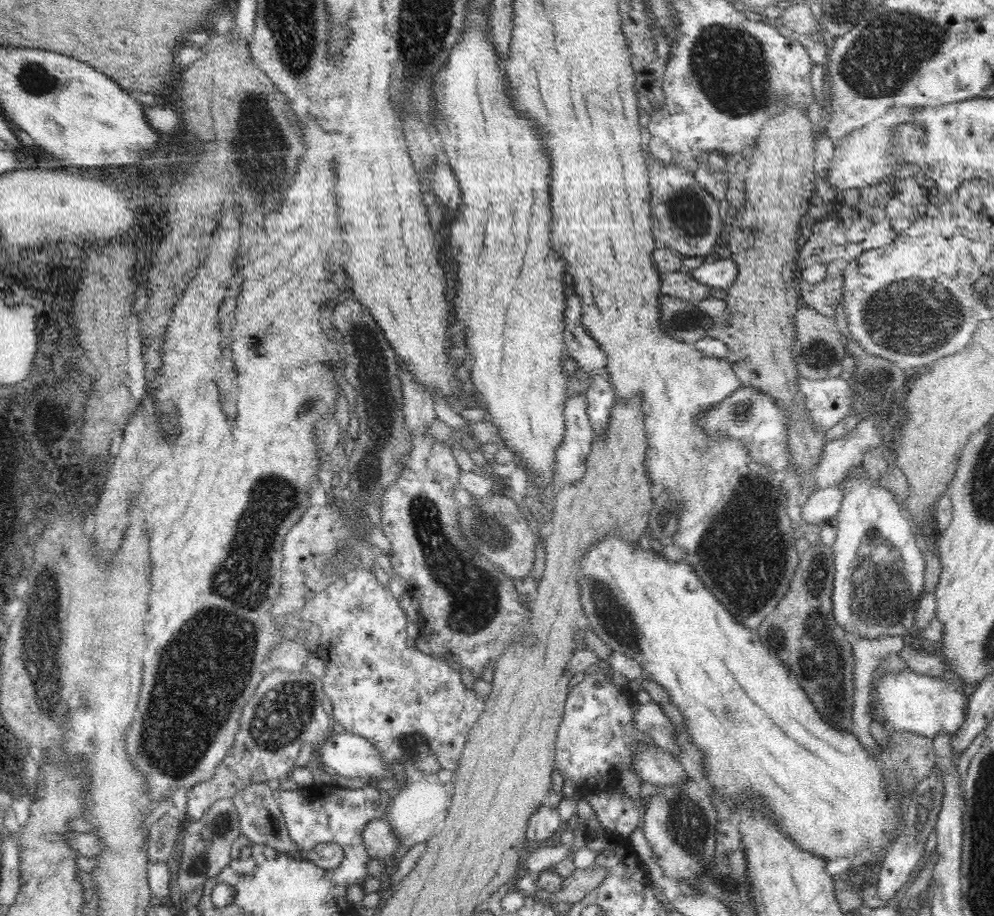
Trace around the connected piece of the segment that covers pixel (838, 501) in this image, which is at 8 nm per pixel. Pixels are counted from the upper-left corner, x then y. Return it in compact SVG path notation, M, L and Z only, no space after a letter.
M842 483L828 485L810 494L806 503L801 506L803 522L813 525L816 522L829 522L830 518L836 517L844 500L844 487Z

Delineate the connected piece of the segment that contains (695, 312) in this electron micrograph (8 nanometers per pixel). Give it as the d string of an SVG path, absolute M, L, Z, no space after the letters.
M663 295L660 298L661 328L673 338L693 345L697 340L707 337L714 327L714 319L700 310L695 303Z

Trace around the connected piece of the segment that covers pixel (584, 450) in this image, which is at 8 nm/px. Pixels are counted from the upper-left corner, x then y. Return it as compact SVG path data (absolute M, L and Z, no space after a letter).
M585 394L567 396L563 413L566 430L557 448L552 476L557 488L574 484L586 476L586 460L592 452L595 436Z

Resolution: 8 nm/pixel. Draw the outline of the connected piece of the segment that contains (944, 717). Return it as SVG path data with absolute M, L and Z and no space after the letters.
M903 671L898 674L888 674L882 676L880 681L873 686L871 692L871 717L872 721L880 722L881 724L888 723L897 731L910 731L928 738L938 736L940 732L955 735L964 721L969 707L969 691L974 690L974 687L967 688L956 680L956 684L948 683L940 677L931 677L920 673Z

